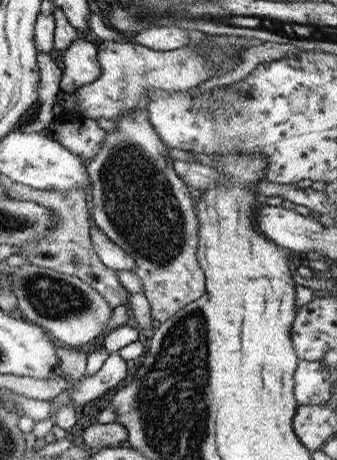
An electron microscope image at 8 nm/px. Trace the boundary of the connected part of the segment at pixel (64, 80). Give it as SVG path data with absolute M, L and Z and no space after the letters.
M75 39L61 56L63 69L59 89L72 91L99 77L101 73L93 41Z

